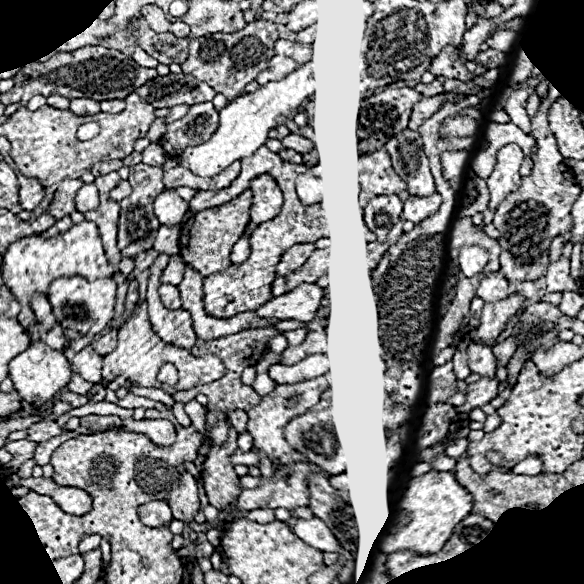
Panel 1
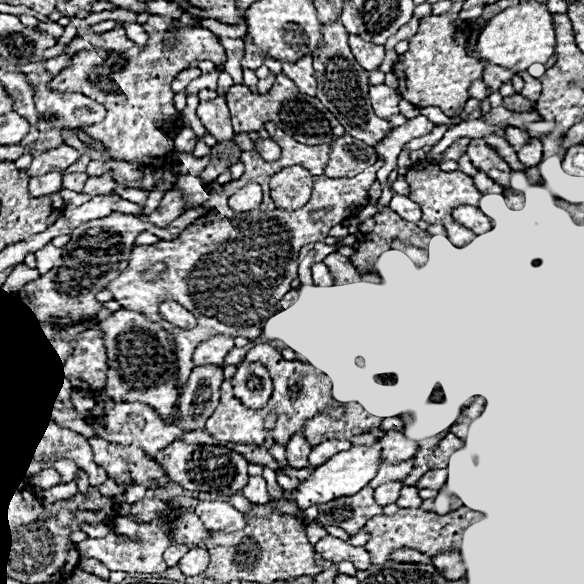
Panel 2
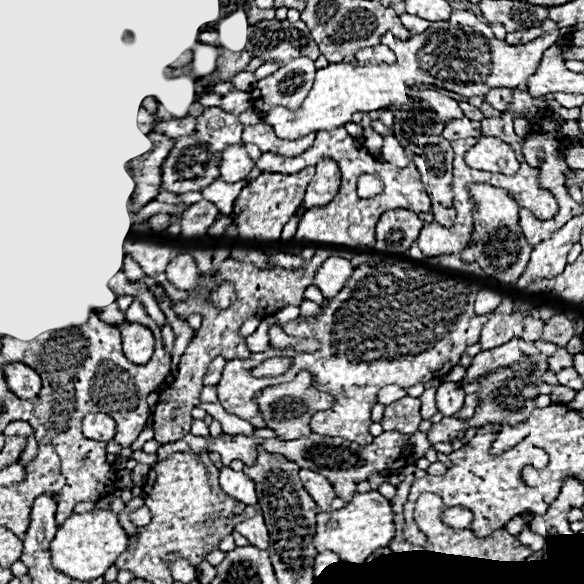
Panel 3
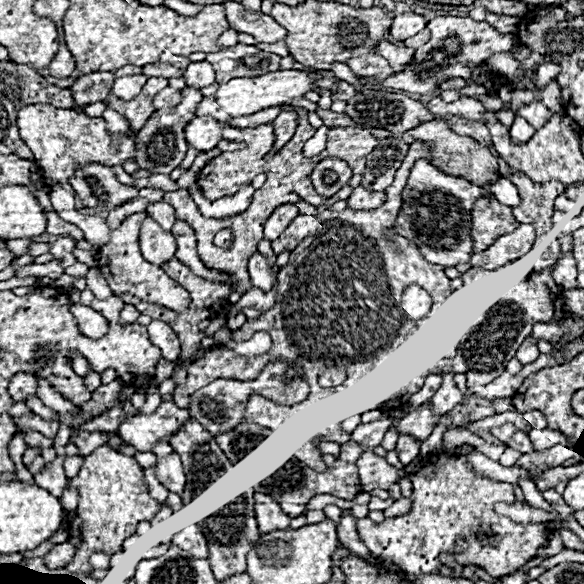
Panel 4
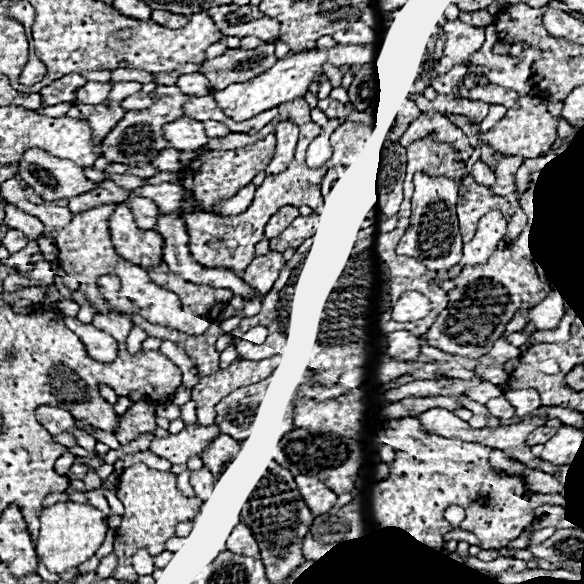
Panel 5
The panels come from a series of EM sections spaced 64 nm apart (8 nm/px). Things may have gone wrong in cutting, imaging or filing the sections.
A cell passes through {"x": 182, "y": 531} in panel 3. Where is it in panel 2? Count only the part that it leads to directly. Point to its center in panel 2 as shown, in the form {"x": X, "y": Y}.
{"x": 433, "y": 71}

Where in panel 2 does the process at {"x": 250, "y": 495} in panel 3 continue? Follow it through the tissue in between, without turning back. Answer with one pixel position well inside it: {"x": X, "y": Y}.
{"x": 384, "y": 98}

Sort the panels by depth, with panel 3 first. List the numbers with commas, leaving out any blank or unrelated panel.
3, 1, 5, 4, 2

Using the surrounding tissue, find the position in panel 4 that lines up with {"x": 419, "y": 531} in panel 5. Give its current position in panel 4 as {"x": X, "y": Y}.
{"x": 427, "y": 564}

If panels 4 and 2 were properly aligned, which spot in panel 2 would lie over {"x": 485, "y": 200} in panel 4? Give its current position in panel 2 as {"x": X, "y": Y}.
{"x": 96, "y": 388}

